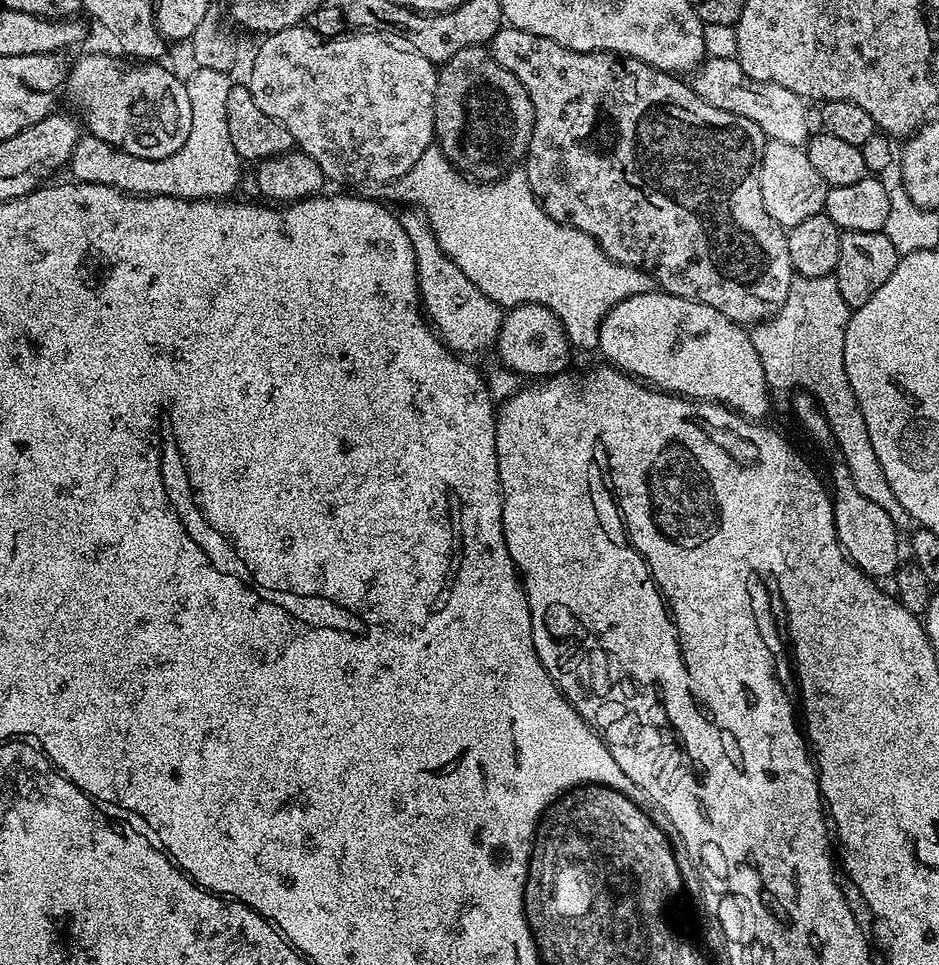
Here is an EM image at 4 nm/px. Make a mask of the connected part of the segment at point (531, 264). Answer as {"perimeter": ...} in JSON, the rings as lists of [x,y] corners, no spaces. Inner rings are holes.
{"perimeter":[[[439,146],[427,148],[414,166],[397,180],[383,185],[383,199],[413,204],[424,211],[427,227],[436,236],[438,246],[486,294],[501,306],[541,304],[562,322],[568,343],[573,349],[595,349],[600,342],[600,324],[619,300],[642,294],[653,287],[654,281],[642,270],[616,264],[598,246],[590,234],[568,224],[559,224],[541,206],[532,192],[527,171],[512,170],[491,182],[477,182],[453,165]]]}

